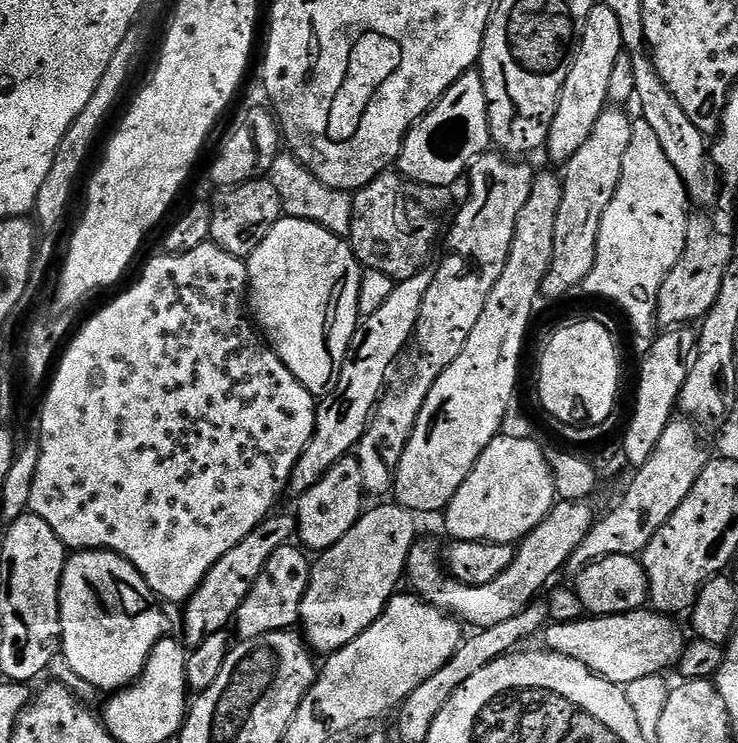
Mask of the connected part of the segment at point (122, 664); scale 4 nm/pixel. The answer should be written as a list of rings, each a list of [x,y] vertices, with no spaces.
[[[89,548],[87,550],[76,550],[71,553],[64,561],[64,569],[62,570],[62,582],[60,583],[60,634],[62,637],[62,660],[68,663],[68,668],[80,680],[85,680],[92,688],[101,688],[104,694],[118,692],[122,688],[135,684],[136,679],[142,674],[142,670],[146,666],[146,662],[150,658],[150,650],[154,650],[154,646],[165,635],[164,632],[164,612],[161,601],[158,599],[151,586],[144,581],[142,574],[138,574],[138,570],[125,556],[119,556],[113,552],[106,552],[102,548]]]

